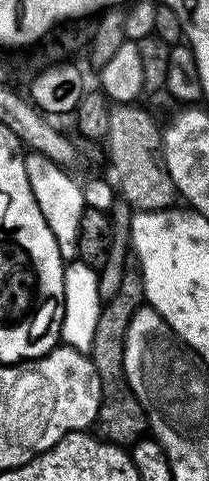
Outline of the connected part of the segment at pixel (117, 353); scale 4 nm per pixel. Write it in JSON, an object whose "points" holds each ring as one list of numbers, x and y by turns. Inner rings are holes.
{"points":[[130,259,125,263,123,283,119,283,119,291,115,294,115,299,106,301,100,306,101,314,93,325,93,346,87,349,88,356,93,358,93,366,101,384,101,402,95,414,96,432,102,441,109,441,112,445,122,447,132,447,147,433,145,409,139,403,135,391,131,391,131,383,127,383,127,375,123,367,129,314,132,310,141,308,144,301,145,284,141,278,141,264,135,259]]}

